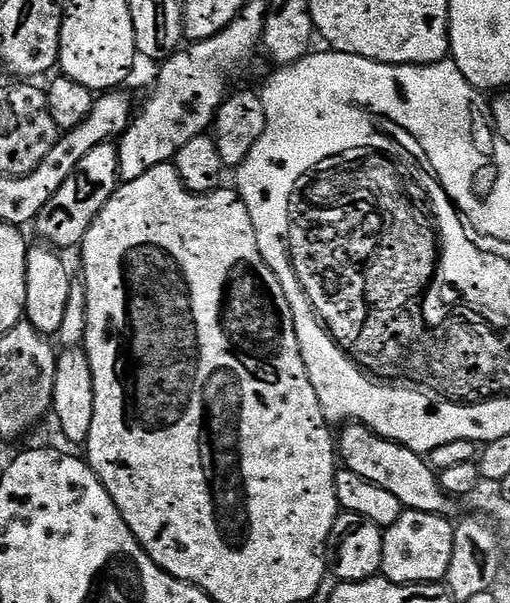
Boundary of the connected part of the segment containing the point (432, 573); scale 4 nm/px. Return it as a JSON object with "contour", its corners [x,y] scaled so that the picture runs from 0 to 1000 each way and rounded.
{"contour":[[[792,846],[786,859],[771,866],[771,872],[751,877],[751,904],[747,905],[747,954],[780,968],[851,968],[867,964],[880,945],[880,932],[888,932],[888,892],[892,869],[878,857],[859,856],[847,849],[810,849]]]}

